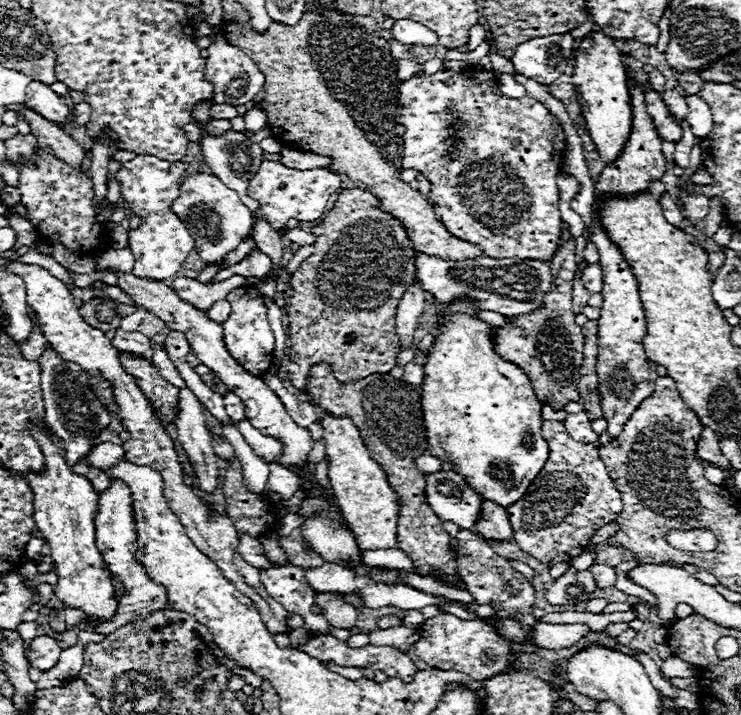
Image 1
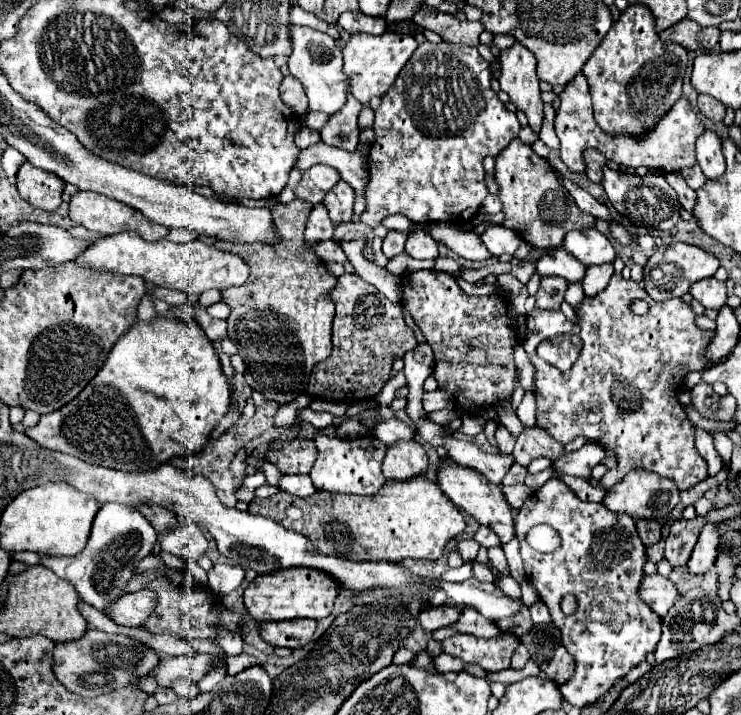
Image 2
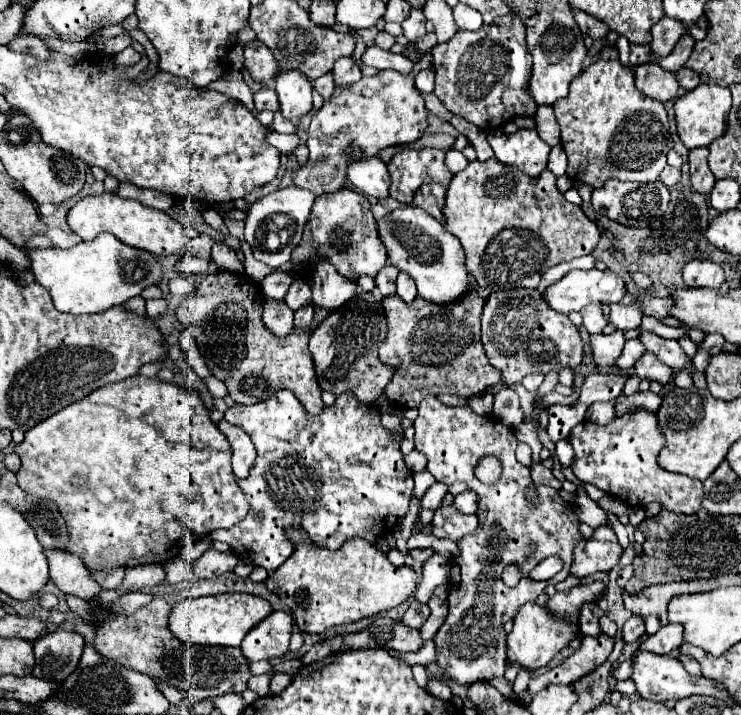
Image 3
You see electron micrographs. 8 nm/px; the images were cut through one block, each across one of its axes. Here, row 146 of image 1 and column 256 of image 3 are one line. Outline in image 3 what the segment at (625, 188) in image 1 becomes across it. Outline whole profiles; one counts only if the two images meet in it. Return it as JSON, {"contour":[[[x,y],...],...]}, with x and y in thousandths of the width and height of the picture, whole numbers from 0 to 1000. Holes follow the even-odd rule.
{"contour":[[[367,856],[343,884],[332,887],[332,895],[327,895],[324,909],[332,917],[332,923],[367,923],[381,920],[389,912],[389,898],[394,890],[397,867],[389,856]]]}

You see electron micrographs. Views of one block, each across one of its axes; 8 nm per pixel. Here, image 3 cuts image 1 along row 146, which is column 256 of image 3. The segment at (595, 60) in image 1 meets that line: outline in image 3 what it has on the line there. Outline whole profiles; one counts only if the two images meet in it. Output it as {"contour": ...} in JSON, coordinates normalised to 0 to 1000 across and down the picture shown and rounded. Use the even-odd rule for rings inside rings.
{"contour":[[[289,831],[278,836],[246,839],[232,848],[227,862],[227,881],[248,901],[270,903],[324,903],[335,881],[367,856],[367,848],[343,831]]]}

